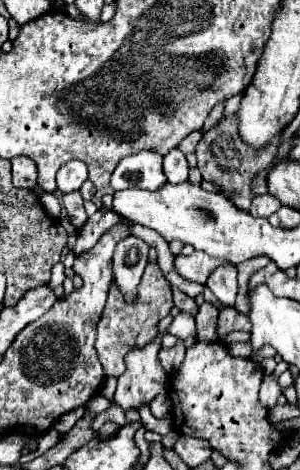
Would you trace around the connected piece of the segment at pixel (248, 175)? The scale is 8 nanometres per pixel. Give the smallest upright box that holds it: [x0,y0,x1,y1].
[197,114,283,210]

